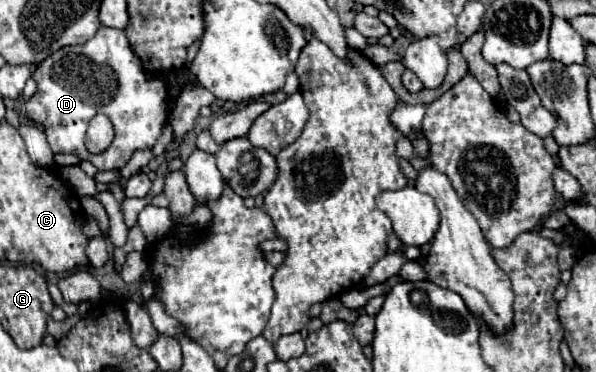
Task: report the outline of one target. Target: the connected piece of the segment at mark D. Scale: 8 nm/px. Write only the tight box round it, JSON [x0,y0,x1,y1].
[25,27,167,171]

